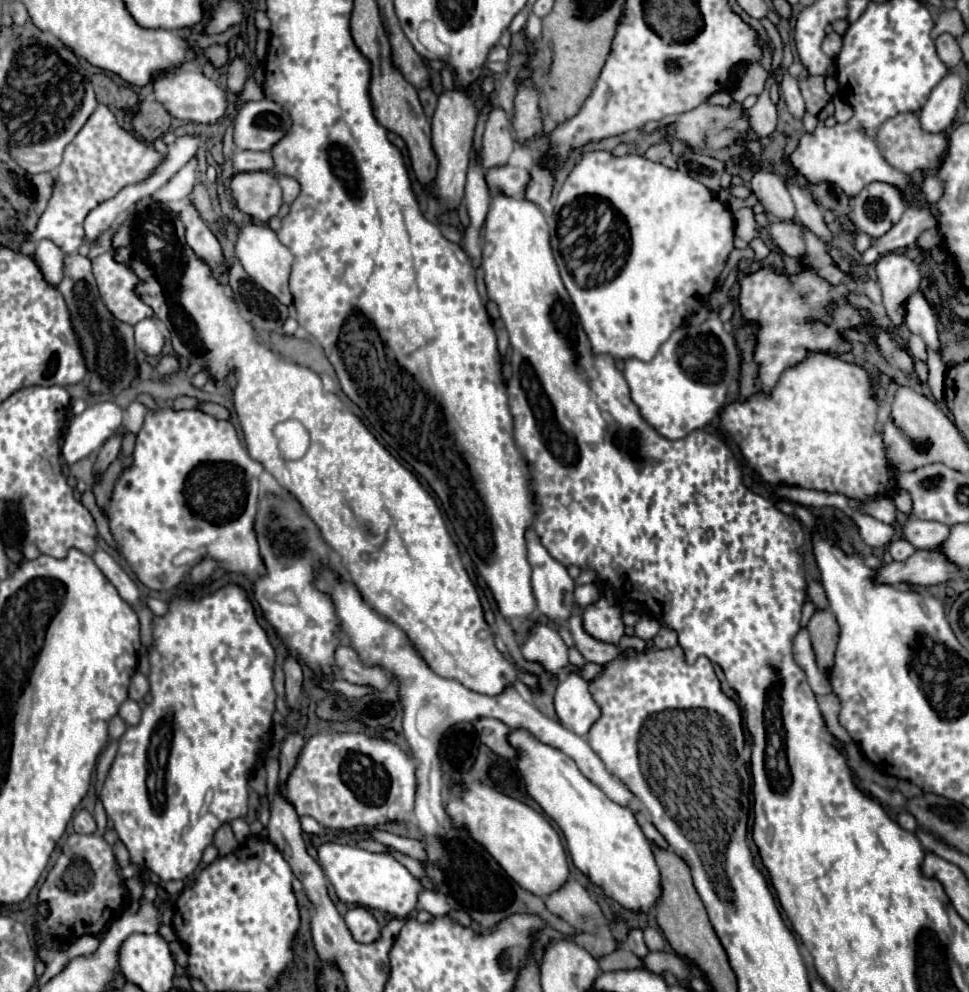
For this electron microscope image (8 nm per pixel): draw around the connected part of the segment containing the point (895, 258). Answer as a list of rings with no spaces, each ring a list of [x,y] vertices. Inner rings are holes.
[[[887,254],[877,260],[877,282],[883,292],[883,306],[891,324],[903,326],[905,304],[919,290],[919,268],[905,254]]]

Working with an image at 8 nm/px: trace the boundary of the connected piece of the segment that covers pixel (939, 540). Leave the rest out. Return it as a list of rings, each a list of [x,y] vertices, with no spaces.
[[[911,516],[903,524],[903,536],[917,550],[933,550],[945,542],[945,538],[949,536],[949,526],[933,522],[933,520],[919,520]]]

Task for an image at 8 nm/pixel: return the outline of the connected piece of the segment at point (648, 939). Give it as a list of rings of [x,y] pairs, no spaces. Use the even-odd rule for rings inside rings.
[[[645,928],[645,944],[647,944],[649,952],[657,952],[657,950],[663,950],[665,938],[663,938],[663,934],[659,930]]]

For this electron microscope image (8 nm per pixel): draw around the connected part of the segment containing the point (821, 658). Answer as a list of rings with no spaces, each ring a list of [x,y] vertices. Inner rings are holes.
[[[829,610],[815,612],[809,626],[807,626],[817,666],[823,674],[829,674],[833,668],[833,656],[835,656],[835,646],[839,640],[839,624],[835,616]]]

